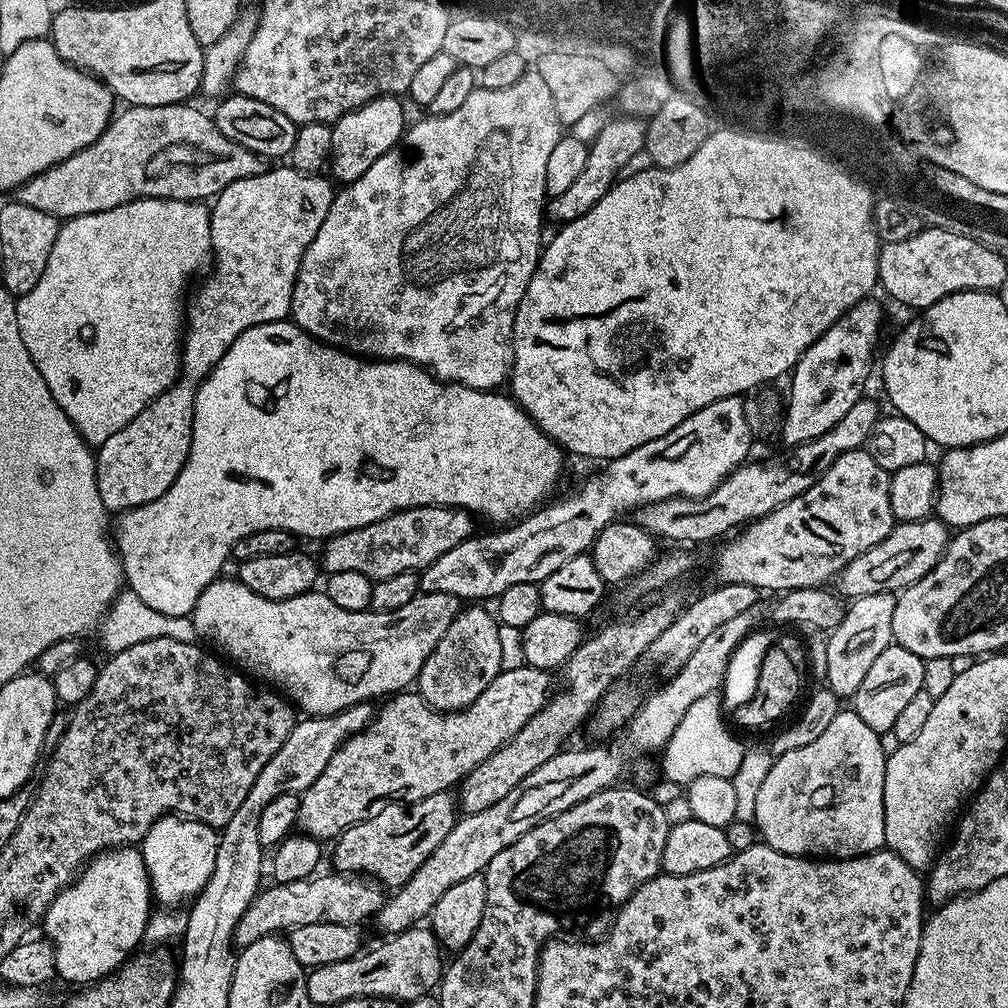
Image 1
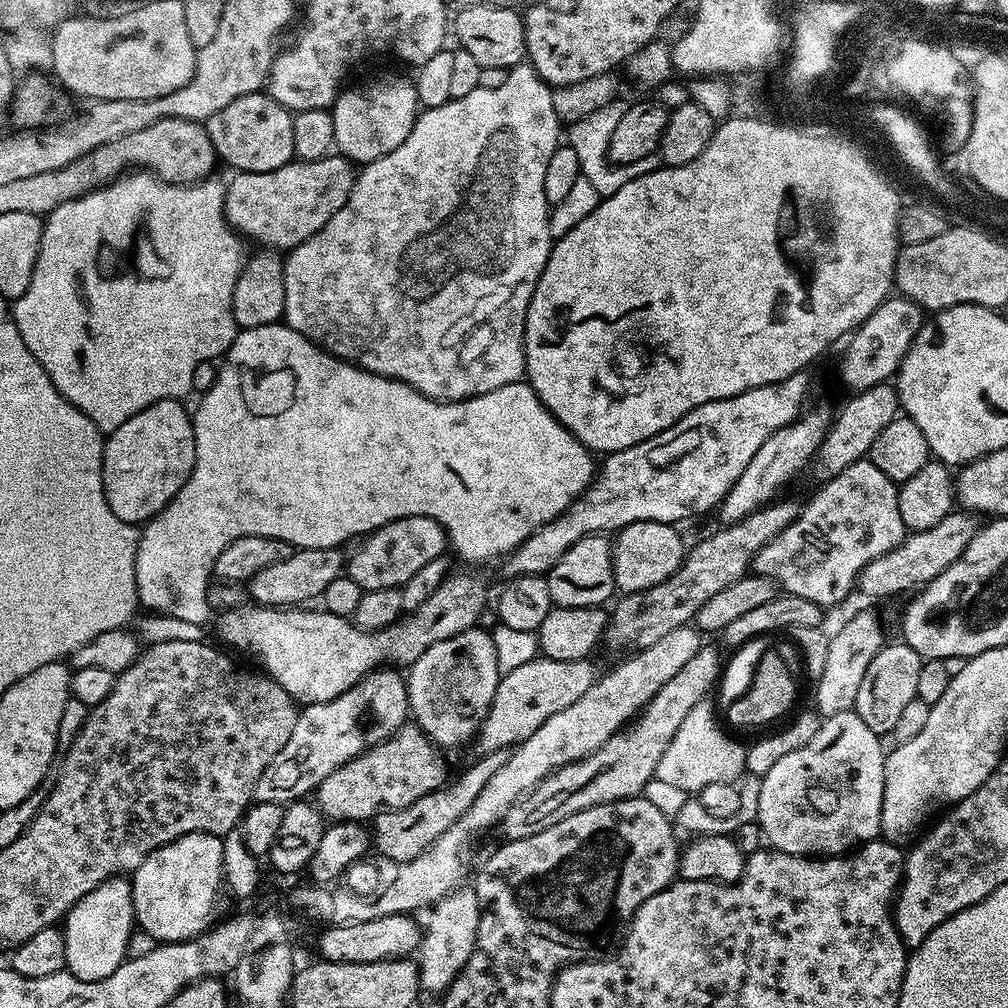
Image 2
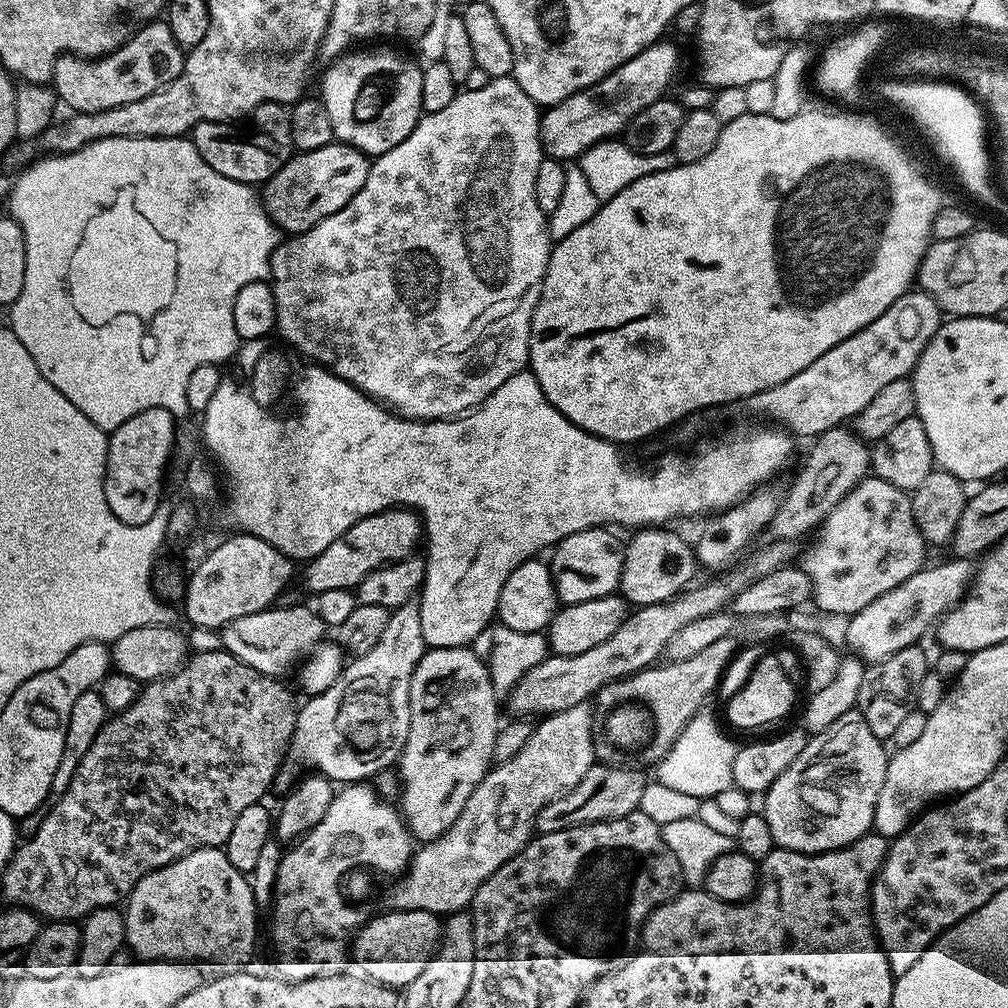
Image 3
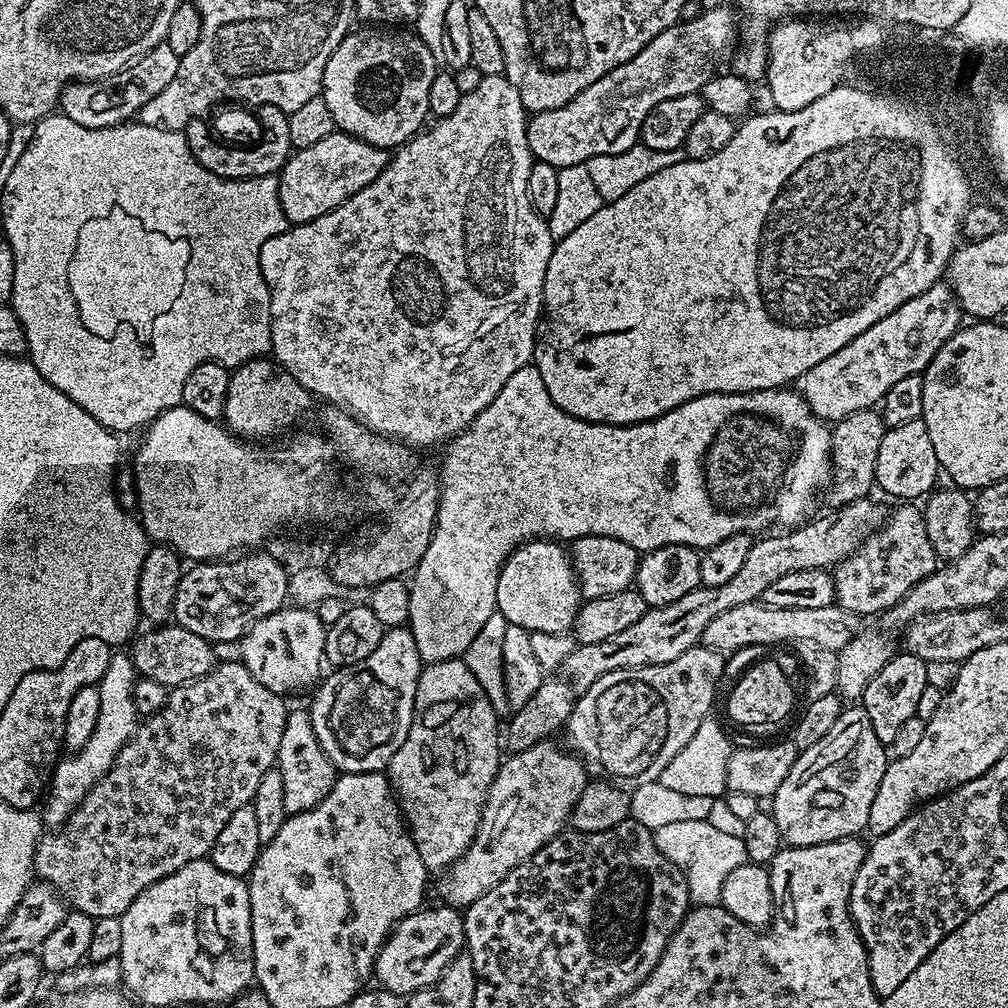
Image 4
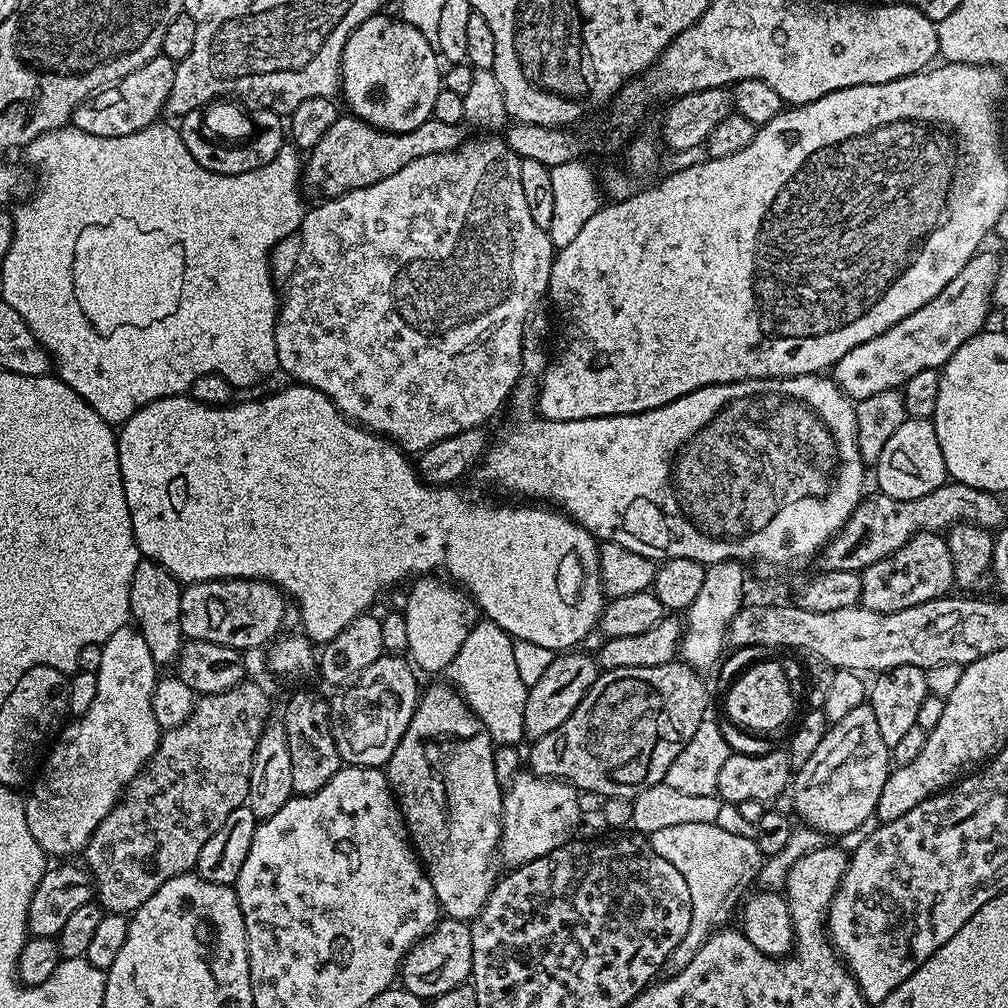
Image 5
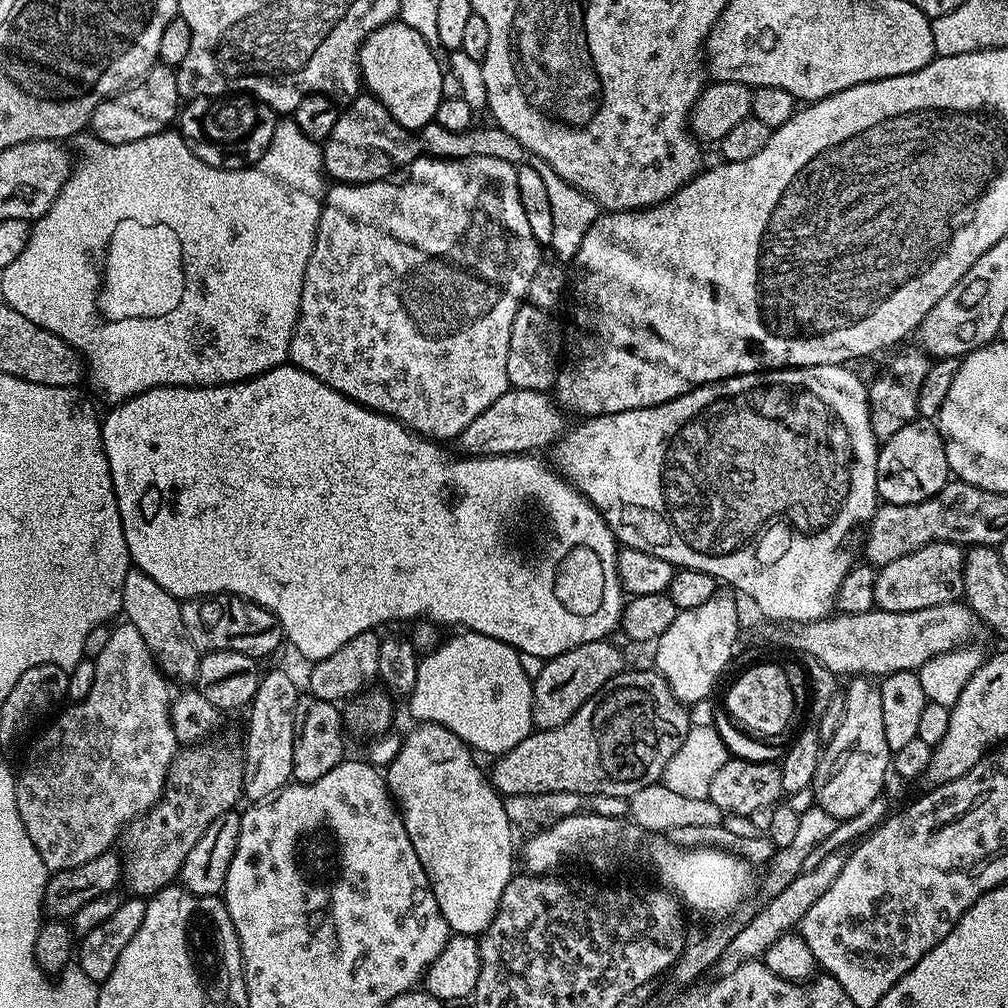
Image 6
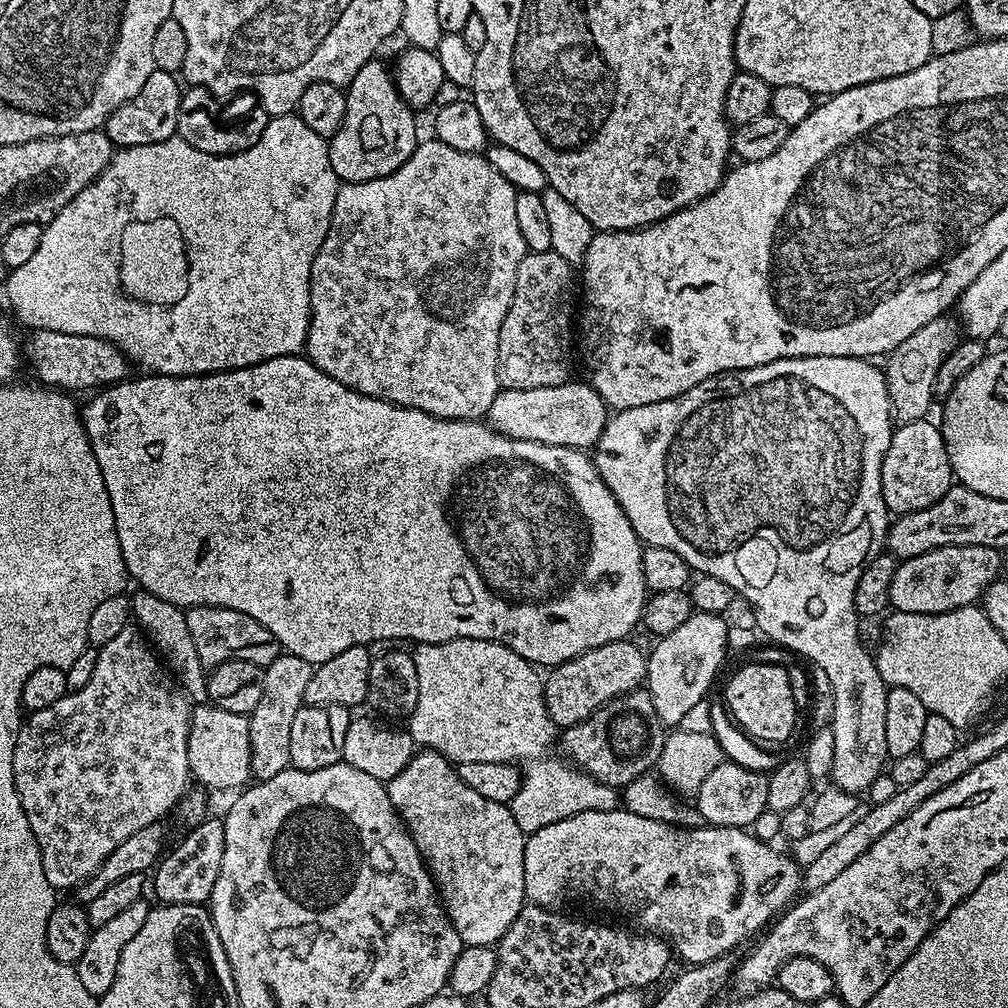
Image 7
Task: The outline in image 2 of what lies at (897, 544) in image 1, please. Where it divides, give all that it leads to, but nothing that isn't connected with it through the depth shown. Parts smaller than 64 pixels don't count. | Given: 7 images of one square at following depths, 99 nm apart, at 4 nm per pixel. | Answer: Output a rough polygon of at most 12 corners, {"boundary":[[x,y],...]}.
{"boundary":[[967,510],[905,535],[861,570],[868,596],[911,593],[954,566],[978,527]]}

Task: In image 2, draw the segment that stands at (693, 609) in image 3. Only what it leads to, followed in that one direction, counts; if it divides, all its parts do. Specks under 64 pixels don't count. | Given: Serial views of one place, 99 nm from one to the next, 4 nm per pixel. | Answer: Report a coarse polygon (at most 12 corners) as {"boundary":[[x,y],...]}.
{"boundary":[[537,655],[501,675],[474,737],[512,748],[597,682],[591,659]]}

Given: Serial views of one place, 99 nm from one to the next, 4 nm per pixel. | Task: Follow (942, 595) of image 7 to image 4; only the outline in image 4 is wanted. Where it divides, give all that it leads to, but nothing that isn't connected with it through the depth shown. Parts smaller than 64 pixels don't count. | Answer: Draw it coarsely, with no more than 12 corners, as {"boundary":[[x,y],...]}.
{"boundary":[[912,502],[835,565],[835,603],[879,617],[938,567]]}

